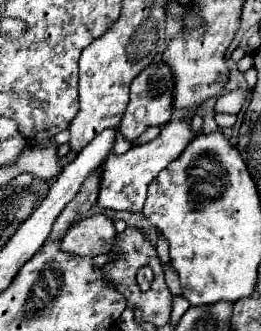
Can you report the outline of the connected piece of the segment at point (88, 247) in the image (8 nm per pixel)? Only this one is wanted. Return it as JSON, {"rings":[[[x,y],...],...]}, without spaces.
{"rings":[[[92,215],[92,217],[84,217],[78,223],[74,223],[64,239],[62,239],[62,249],[68,253],[76,253],[76,255],[90,255],[96,257],[100,253],[108,253],[114,247],[114,239],[116,239],[116,229],[114,229],[114,221],[106,215]]]}

